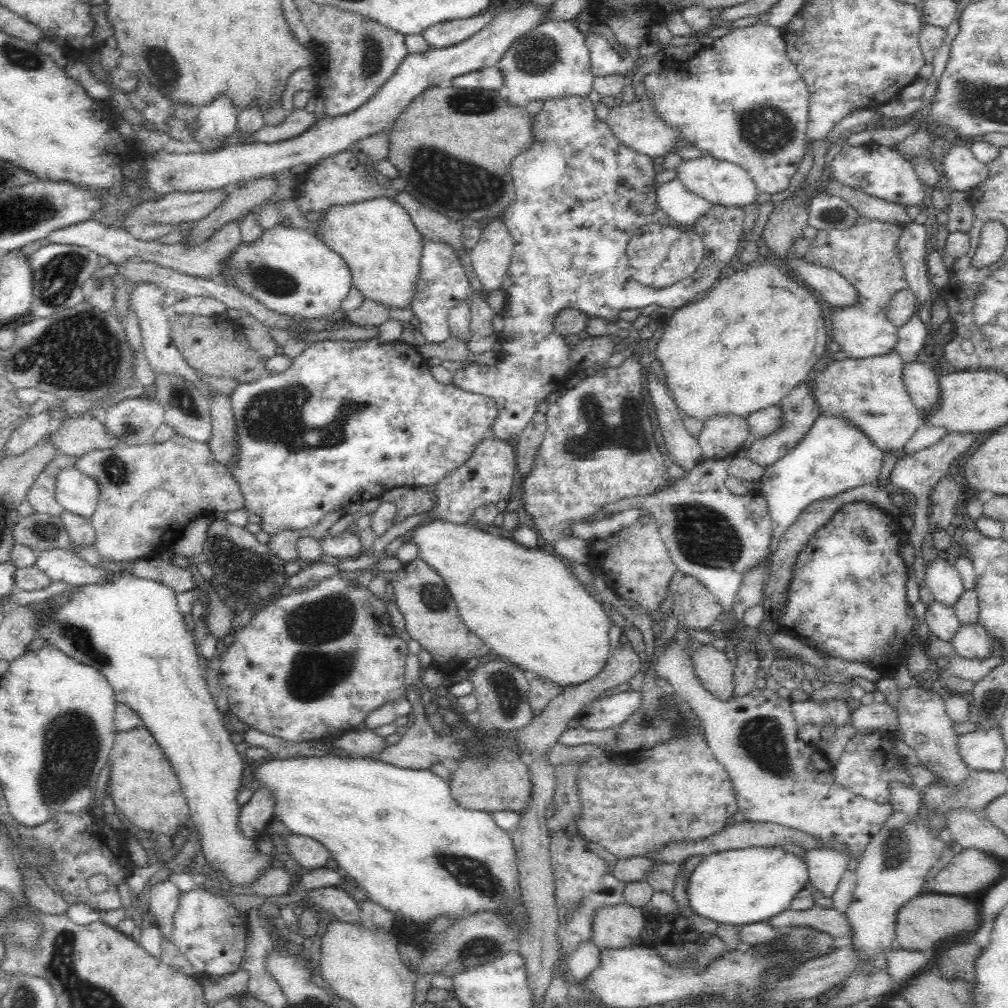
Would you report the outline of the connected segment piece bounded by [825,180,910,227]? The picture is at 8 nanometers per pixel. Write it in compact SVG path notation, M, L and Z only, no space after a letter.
M836 180L828 182L825 192L846 200L846 203L858 211L860 217L888 224L898 224L901 227L910 223L908 209L904 209L904 206L887 202L860 190L854 190Z

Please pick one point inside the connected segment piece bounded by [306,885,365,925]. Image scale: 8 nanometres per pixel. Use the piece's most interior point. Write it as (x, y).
(336, 899)

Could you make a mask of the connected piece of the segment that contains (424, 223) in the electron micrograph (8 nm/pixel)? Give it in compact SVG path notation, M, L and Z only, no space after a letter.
M407 191L398 192L392 200L404 207L404 210L410 215L416 230L424 238L448 243L456 251L456 254L460 246L463 246L461 239L462 226L456 221L452 221L448 217L426 208L426 206L410 196Z

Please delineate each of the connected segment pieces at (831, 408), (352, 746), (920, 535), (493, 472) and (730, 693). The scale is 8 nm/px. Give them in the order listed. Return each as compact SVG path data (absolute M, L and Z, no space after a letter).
M895 351L870 358L848 358L830 362L826 370L815 371L813 397L819 404L820 415L844 416L850 425L864 432L880 450L900 453L910 437L921 426L921 415L914 406L905 384L905 362Z
M350 730L342 736L335 738L331 742L334 744L334 749L344 751L348 755L372 755L380 753L386 749L386 741L373 730Z
M948 432L942 437L936 444L920 449L914 453L900 453L899 459L895 464L895 467L890 471L889 480L891 481L890 489L895 491L908 490L910 494L914 494L917 505L914 514L914 524L909 530L907 535L909 536L909 542L915 550L913 569L915 571L916 582L918 586L925 584L925 570L924 559L922 559L922 546L924 546L924 538L928 530L930 530L930 521L928 511L930 510L929 504L931 504L931 491L933 486L948 472L950 468L950 462L956 460L962 452L966 452L970 446L972 450L980 443L985 435L980 432L968 432L968 434Z
M483 438L463 465L428 488L436 498L435 506L431 510L432 518L462 524L472 518L472 510L508 499L510 489L514 486L515 458L513 442Z
M712 645L702 646L694 652L692 663L696 677L706 691L722 701L734 698L735 668L725 652Z

